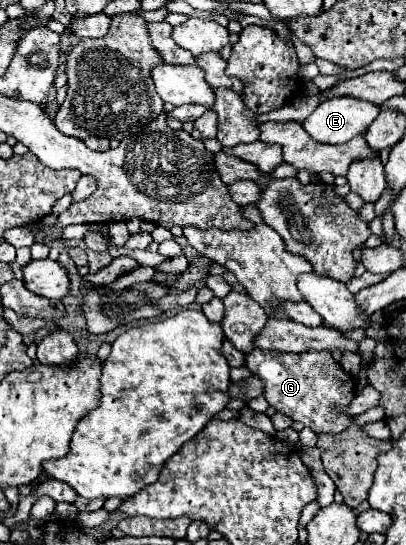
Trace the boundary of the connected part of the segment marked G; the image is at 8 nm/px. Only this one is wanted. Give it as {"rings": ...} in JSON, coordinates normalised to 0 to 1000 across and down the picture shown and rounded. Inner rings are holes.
{"rings":[[[626,642],[606,650],[606,675],[635,686],[655,708],[650,730],[685,756],[744,774],[778,796],[813,793],[833,796],[867,778],[867,767],[847,756],[877,723],[877,701],[852,686],[813,646],[675,646],[675,642]]]}

